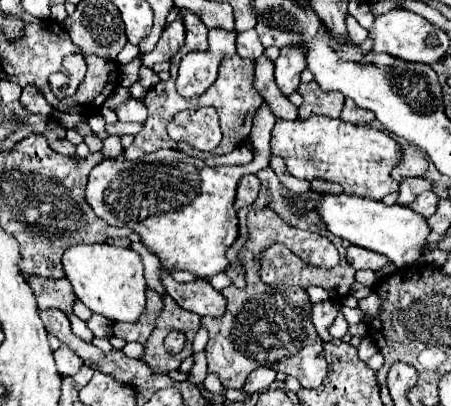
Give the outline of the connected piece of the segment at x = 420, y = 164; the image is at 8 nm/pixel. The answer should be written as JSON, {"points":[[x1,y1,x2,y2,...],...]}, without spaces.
{"points":[[405,146,403,162,397,168,393,168,393,178,397,182,401,182,411,176,425,176,427,168,429,168,429,162,427,162,425,154,415,146]]}

